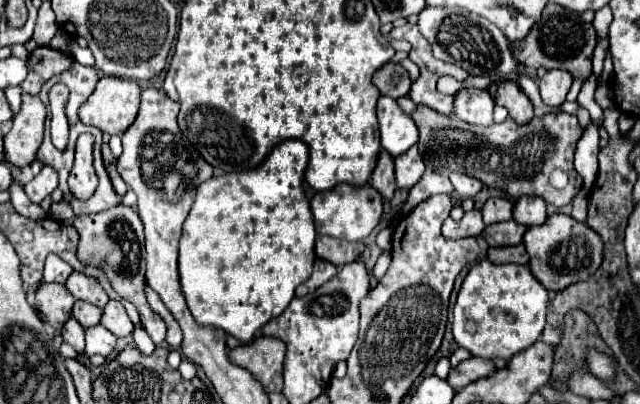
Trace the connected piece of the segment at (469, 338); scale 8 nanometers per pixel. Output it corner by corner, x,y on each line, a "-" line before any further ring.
477,262
463,280
453,308
455,342
479,358
503,358
529,348
541,338
545,328
549,296
545,286
531,274
527,266

